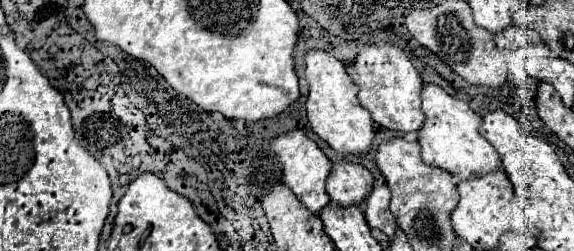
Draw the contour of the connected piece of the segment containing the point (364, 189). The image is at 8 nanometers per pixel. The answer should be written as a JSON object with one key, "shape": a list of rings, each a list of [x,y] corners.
{"shape":[[[340,159],[332,161],[332,171],[326,181],[326,189],[334,203],[352,205],[362,203],[368,197],[372,183],[374,177],[364,165]]]}

